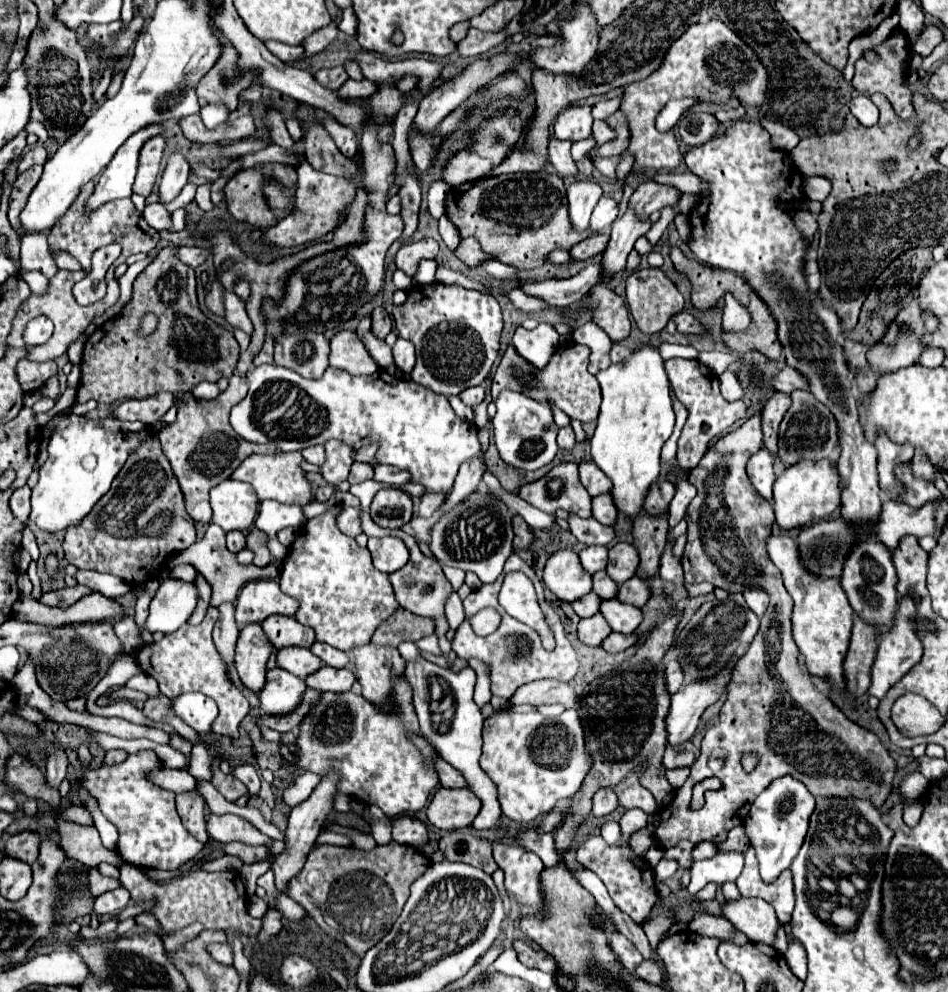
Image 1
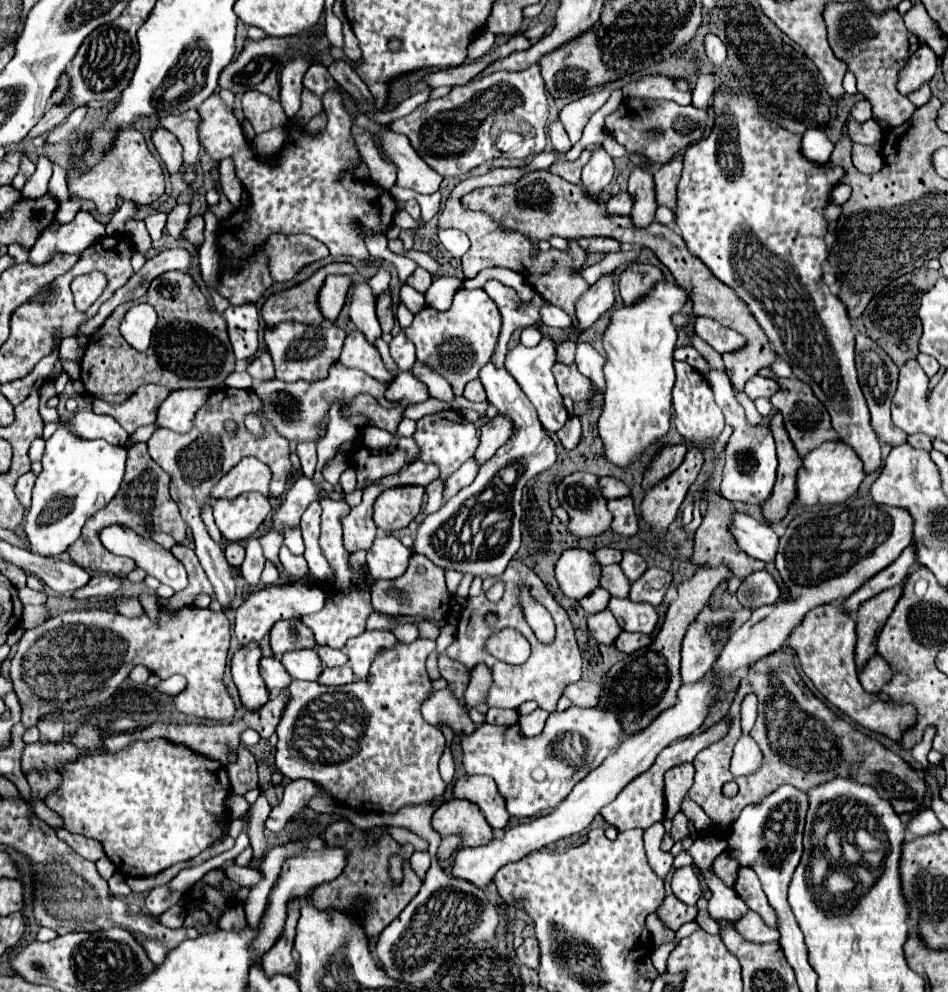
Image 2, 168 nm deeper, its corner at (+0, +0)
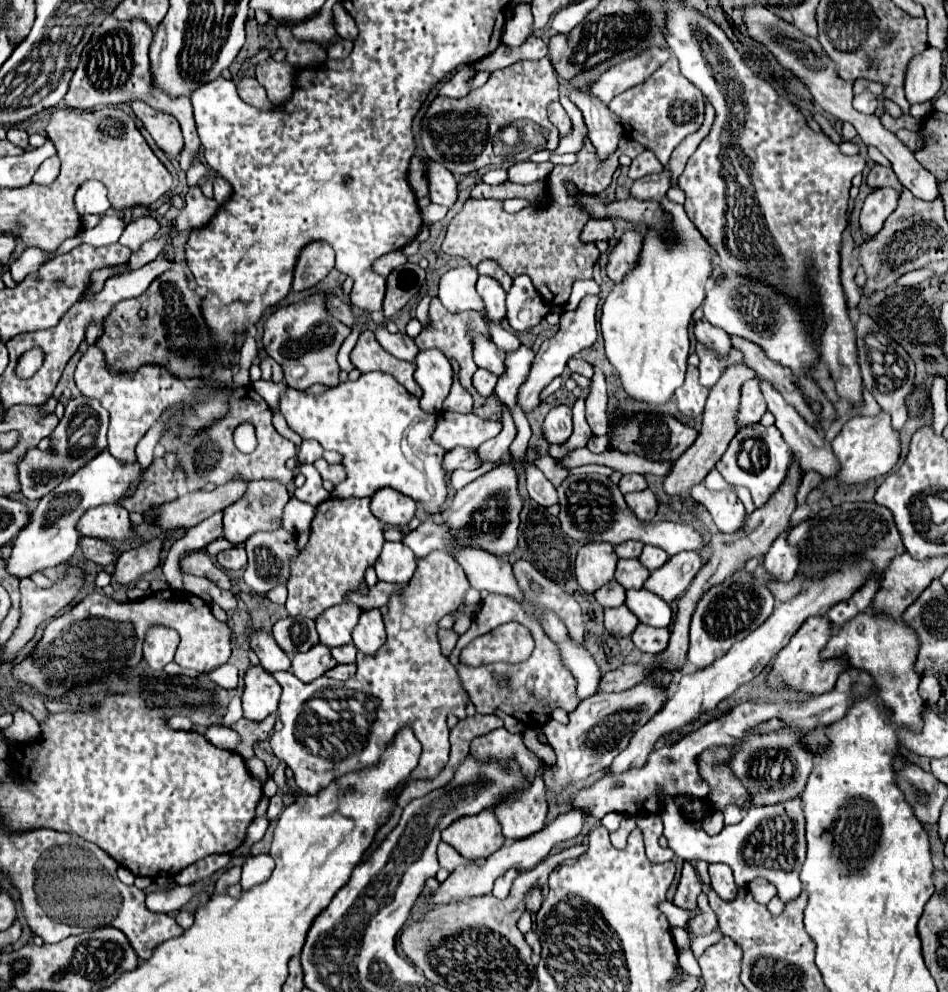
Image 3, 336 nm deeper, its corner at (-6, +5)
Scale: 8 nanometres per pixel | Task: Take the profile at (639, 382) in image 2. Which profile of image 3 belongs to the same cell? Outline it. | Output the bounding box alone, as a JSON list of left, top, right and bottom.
[601,198,713,406]

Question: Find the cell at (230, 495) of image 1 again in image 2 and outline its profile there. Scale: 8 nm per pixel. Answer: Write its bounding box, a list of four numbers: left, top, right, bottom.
[213,493,273,543]

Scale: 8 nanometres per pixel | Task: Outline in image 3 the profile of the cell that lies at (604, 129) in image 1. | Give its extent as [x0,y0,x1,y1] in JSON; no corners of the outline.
[609,56,705,166]

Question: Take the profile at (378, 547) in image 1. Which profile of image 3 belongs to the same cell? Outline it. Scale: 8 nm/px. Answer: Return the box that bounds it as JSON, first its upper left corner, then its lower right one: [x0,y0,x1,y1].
[375,542,417,584]

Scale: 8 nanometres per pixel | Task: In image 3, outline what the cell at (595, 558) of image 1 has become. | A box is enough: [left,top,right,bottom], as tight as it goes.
[615,540,643,558]

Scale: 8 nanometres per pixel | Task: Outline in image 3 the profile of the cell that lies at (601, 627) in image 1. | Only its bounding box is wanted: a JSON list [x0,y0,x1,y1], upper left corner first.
[605,606,639,636]

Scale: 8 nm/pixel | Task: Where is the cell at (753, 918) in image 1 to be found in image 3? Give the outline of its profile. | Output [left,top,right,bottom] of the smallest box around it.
[709,864,739,900]

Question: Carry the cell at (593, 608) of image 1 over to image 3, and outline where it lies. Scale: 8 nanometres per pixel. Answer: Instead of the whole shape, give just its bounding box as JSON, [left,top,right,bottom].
[593,580,625,608]

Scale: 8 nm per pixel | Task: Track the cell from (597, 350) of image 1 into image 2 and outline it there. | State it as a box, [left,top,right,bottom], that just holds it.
[577,343,605,391]

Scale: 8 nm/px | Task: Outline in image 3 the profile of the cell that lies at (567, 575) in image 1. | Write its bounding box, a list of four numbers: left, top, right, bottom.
[575,542,617,594]

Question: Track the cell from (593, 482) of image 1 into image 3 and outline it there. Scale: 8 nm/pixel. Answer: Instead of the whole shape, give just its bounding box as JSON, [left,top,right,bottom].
[619,474,647,494]

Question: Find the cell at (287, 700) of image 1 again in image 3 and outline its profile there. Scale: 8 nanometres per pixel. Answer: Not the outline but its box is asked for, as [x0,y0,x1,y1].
[251,632,291,672]

